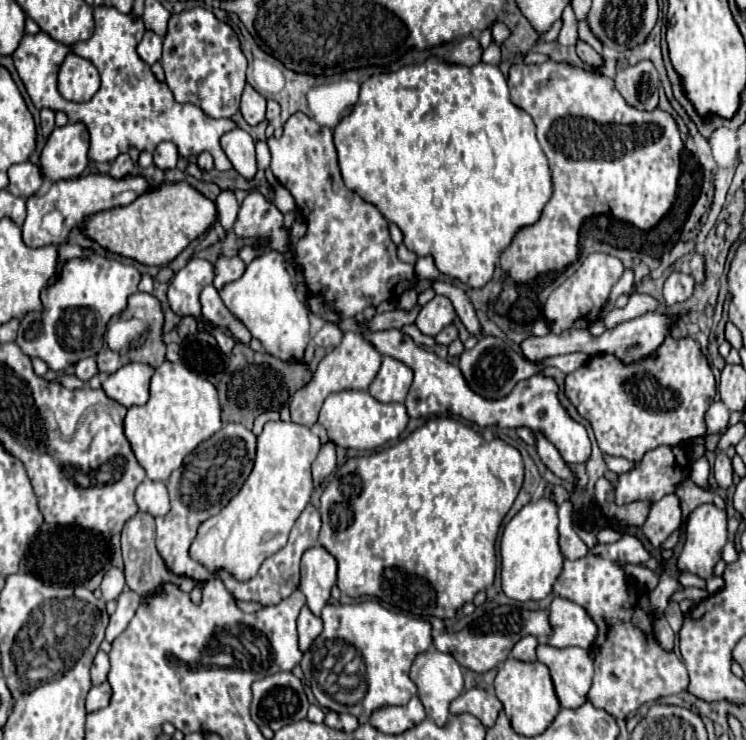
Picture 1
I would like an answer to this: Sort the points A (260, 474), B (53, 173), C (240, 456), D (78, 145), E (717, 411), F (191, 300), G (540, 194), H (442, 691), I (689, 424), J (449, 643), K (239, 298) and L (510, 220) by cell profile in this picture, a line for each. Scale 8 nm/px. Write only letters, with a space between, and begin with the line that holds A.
A
B D
C
E
F
G L
H
I
J
K

